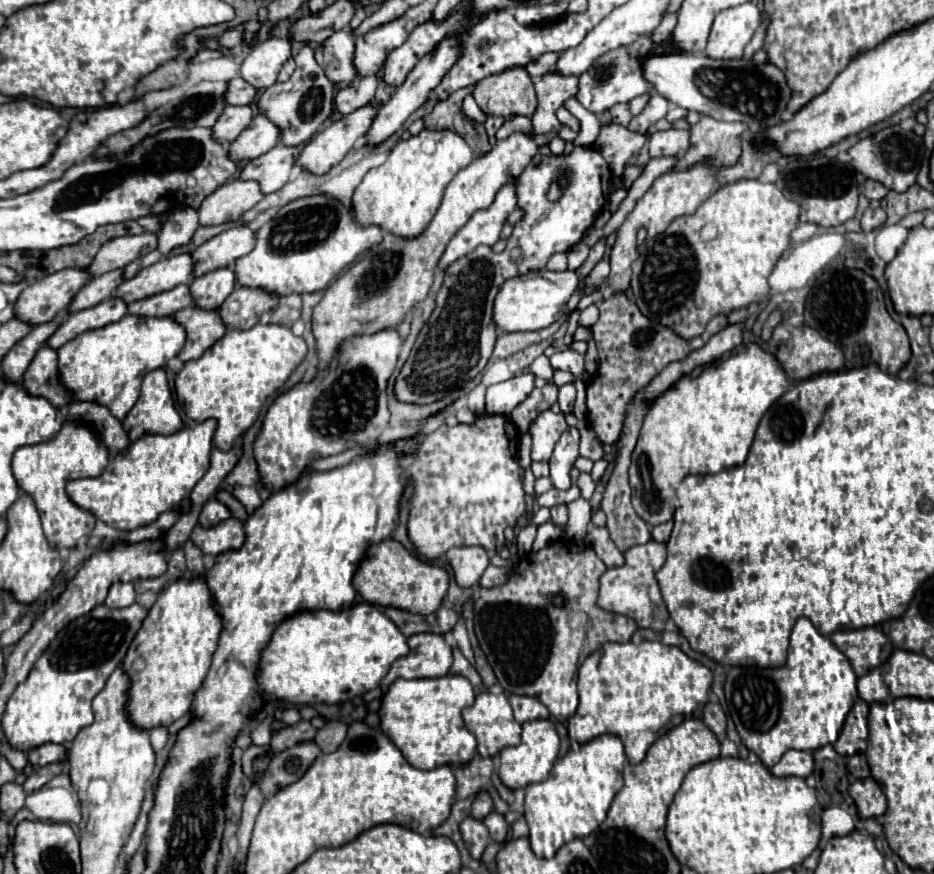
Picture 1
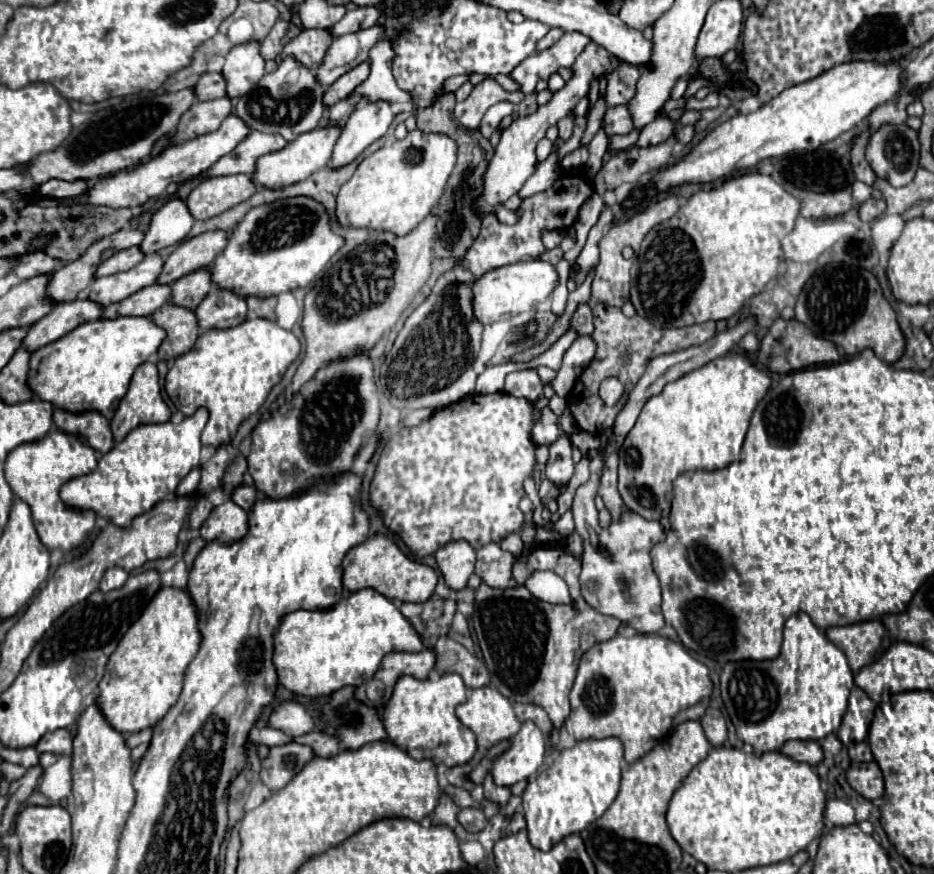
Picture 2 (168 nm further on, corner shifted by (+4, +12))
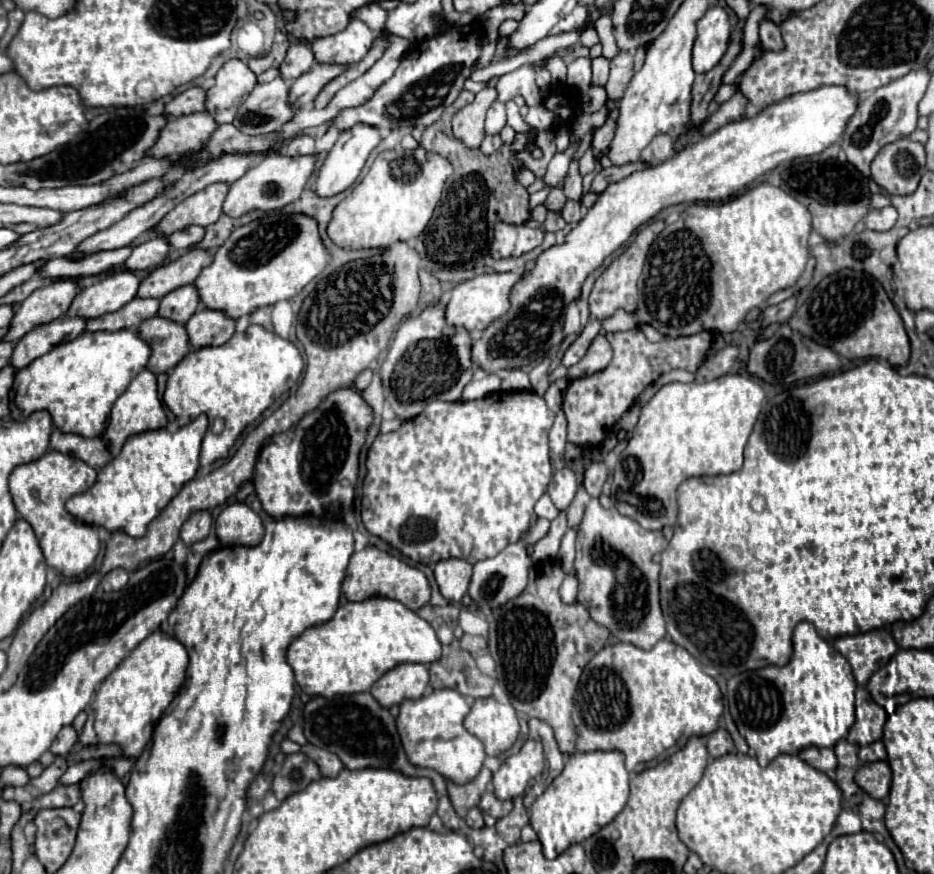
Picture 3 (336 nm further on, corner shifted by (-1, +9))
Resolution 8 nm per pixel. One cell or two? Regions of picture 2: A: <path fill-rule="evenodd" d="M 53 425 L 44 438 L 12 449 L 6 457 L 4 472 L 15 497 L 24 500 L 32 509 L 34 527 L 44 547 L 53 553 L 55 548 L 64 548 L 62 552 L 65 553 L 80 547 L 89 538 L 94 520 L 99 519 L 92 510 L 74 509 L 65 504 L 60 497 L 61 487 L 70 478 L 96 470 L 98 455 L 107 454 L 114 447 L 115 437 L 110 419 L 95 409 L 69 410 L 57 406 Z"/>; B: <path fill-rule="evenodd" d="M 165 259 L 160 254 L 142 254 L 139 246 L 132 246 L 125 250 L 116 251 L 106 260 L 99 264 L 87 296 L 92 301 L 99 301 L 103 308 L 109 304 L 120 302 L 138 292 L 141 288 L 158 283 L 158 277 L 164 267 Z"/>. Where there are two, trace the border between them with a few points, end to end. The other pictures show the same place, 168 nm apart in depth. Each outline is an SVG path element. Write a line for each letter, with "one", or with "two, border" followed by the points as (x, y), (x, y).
A: two, border (54, 427), (64, 428), (69, 432), (76, 432), (98, 454)
B: two, border (145, 254), (128, 269), (110, 275), (103, 275), (95, 279)

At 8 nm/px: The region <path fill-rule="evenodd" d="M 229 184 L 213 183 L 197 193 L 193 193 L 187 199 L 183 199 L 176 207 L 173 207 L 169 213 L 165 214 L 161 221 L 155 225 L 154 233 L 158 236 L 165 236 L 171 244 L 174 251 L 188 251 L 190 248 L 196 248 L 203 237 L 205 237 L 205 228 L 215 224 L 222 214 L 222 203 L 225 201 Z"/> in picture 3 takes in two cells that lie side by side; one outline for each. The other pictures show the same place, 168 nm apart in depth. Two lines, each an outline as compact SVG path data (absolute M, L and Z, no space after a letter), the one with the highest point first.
M213 183L197 193L193 193L187 199L183 199L176 207L173 207L169 213L165 214L161 221L155 225L154 233L158 236L171 236L177 231L183 231L186 227L193 225L207 227L215 224L222 214L222 203L225 201L227 192L229 191L229 184L227 183Z
M193 225L186 227L183 231L177 231L173 235L166 237L169 240L174 251L188 251L190 248L196 248L203 237L205 237L205 228L203 226Z

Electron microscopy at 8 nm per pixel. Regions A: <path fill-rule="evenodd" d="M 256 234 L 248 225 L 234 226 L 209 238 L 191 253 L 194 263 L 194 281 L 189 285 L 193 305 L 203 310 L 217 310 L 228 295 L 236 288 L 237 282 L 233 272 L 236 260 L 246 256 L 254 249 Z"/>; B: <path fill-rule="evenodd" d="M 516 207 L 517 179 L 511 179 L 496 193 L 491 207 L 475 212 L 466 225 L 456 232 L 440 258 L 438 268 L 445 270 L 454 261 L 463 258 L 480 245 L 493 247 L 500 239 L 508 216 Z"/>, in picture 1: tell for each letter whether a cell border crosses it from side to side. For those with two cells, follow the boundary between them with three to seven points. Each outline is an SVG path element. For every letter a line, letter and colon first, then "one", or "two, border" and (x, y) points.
A: two, border (232, 269), (220, 267), (194, 277)
B: one

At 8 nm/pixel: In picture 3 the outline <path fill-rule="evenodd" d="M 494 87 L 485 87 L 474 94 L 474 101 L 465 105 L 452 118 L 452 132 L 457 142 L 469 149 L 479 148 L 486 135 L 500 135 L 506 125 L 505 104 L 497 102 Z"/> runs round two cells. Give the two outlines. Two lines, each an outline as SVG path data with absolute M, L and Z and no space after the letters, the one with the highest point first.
M485 87L474 94L474 101L465 105L452 118L452 132L457 142L469 149L479 148L486 137L484 124L486 112L497 98L494 87Z
M497 100L489 107L484 124L486 135L500 135L499 133L505 127L507 120L504 107L505 104L497 102Z

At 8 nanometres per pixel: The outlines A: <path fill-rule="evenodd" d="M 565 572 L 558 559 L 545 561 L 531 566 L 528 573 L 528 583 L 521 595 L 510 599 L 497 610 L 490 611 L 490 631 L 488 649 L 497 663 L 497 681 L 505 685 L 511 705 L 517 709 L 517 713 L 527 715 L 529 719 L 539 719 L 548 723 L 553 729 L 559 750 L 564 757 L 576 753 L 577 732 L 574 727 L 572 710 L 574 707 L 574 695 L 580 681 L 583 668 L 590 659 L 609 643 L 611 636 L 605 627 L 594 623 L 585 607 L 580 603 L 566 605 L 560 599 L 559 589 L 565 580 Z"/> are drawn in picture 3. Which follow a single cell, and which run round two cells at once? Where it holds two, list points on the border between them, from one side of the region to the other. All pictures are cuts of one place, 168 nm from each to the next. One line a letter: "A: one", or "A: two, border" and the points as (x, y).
A: one

